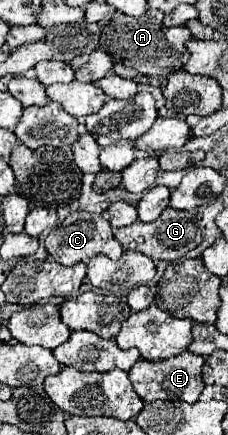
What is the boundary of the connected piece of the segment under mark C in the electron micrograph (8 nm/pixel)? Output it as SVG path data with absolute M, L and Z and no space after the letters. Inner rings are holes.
M77 211L77 213L71 213L67 215L45 239L45 247L49 251L49 255L65 265L65 267L71 267L75 263L87 263L93 255L107 255L109 259L119 259L121 253L123 253L123 247L119 245L119 241L115 241L113 237L113 229L109 225L107 219L103 219L101 215L97 213L85 213L85 211Z

